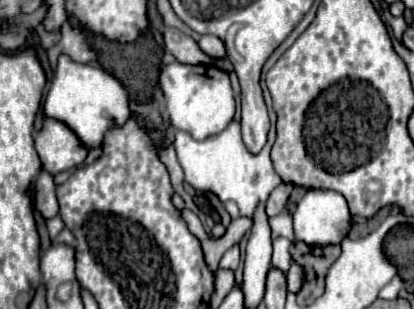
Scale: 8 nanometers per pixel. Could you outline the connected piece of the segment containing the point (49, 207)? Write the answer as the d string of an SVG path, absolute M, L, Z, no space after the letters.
M41 171L37 177L37 195L35 195L35 207L45 217L51 219L59 213L57 197L55 197L55 183L53 175L47 171Z

